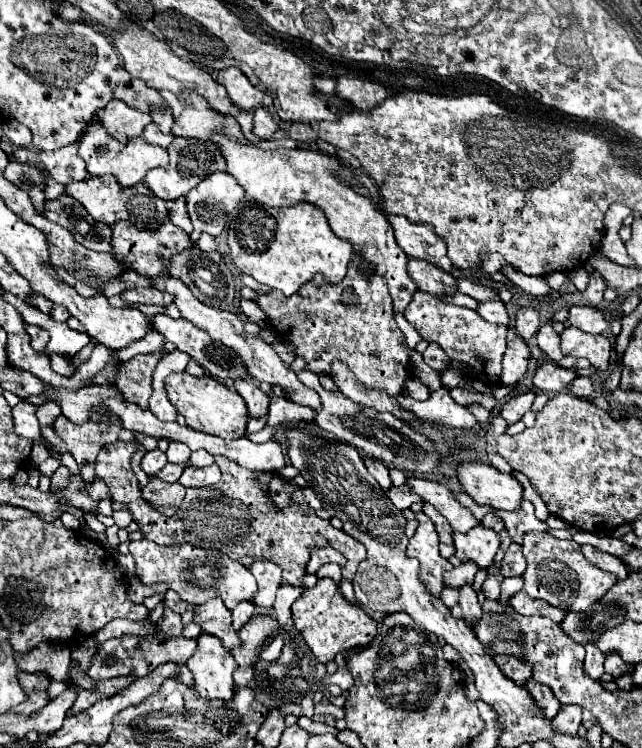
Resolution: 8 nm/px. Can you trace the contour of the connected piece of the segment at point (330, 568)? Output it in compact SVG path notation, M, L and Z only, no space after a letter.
M326 563L326 565L322 565L322 567L316 571L316 577L318 577L318 579L330 577L330 579L334 579L334 581L340 585L340 581L342 581L340 565L338 565L338 563Z

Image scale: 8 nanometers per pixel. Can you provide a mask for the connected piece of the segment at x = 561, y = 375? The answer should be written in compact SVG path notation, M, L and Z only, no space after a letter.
M544 363L538 367L534 375L534 387L540 391L550 391L550 393L562 393L568 391L568 385L576 379L578 367L572 369L562 369L556 367L554 363Z

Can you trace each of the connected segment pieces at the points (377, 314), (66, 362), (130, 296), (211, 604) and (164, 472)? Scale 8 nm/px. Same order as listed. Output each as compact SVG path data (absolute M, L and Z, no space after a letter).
M360 259L350 261L346 277L336 285L326 283L318 275L318 287L304 289L292 297L280 291L258 295L256 305L268 315L276 337L292 343L296 355L306 359L306 367L312 373L328 373L332 361L340 359L368 389L386 391L390 397L398 397L404 389L412 367L408 349L400 345L404 335L394 321L388 285L384 277L376 273L364 275Z
M56 353L50 355L50 365L56 373L65 377L72 376L76 371L76 365L72 363L72 359L66 359L66 357L56 355Z
M152 287L130 289L130 291L124 291L120 297L126 303L156 303L156 305L164 305L164 307L170 305L174 299L170 293L164 293L164 291L158 291Z
M212 599L194 607L194 623L198 623L204 633L218 637L228 651L240 647L238 633L232 627L230 611L222 605L220 599Z
M166 463L166 467L160 469L160 473L156 473L154 477L162 479L162 481L166 481L166 483L176 483L176 481L180 479L182 471L184 471L184 465L172 465L172 463Z

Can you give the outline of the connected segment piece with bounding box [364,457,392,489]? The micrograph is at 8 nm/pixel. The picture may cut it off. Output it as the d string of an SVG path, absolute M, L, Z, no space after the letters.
M366 457L364 459L364 465L366 465L366 469L370 471L370 475L378 481L378 485L382 487L382 489L388 489L392 483L390 483L390 475L388 475L388 467L384 465L384 463L380 463L380 461L372 461L370 457Z

